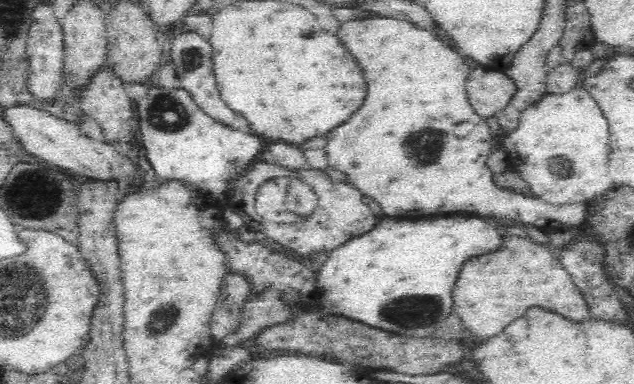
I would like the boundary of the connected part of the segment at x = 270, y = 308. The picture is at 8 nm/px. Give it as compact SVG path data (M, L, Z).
M267 292L266 294L262 295L255 295L255 297L251 296L247 301L244 301L242 311L241 311L241 321L240 327L234 331L234 333L230 333L230 335L224 337L224 339L220 339L219 342L220 346L235 346L236 344L252 344L253 338L256 334L258 334L262 329L267 328L268 326L276 325L277 323L284 323L287 322L292 317L292 309L288 303L284 303L280 301L279 295L275 294L274 292Z

